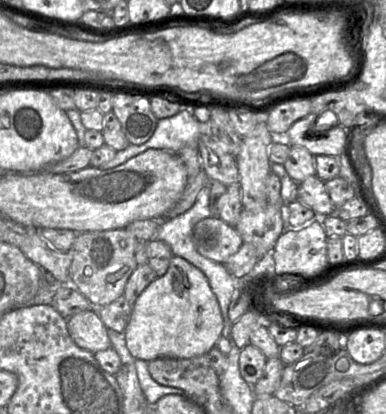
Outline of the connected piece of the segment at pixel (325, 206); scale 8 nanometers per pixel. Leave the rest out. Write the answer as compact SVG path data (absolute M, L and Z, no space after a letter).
M313 175L298 184L297 200L311 208L316 214L316 219L329 216L337 209L332 203L324 183Z

